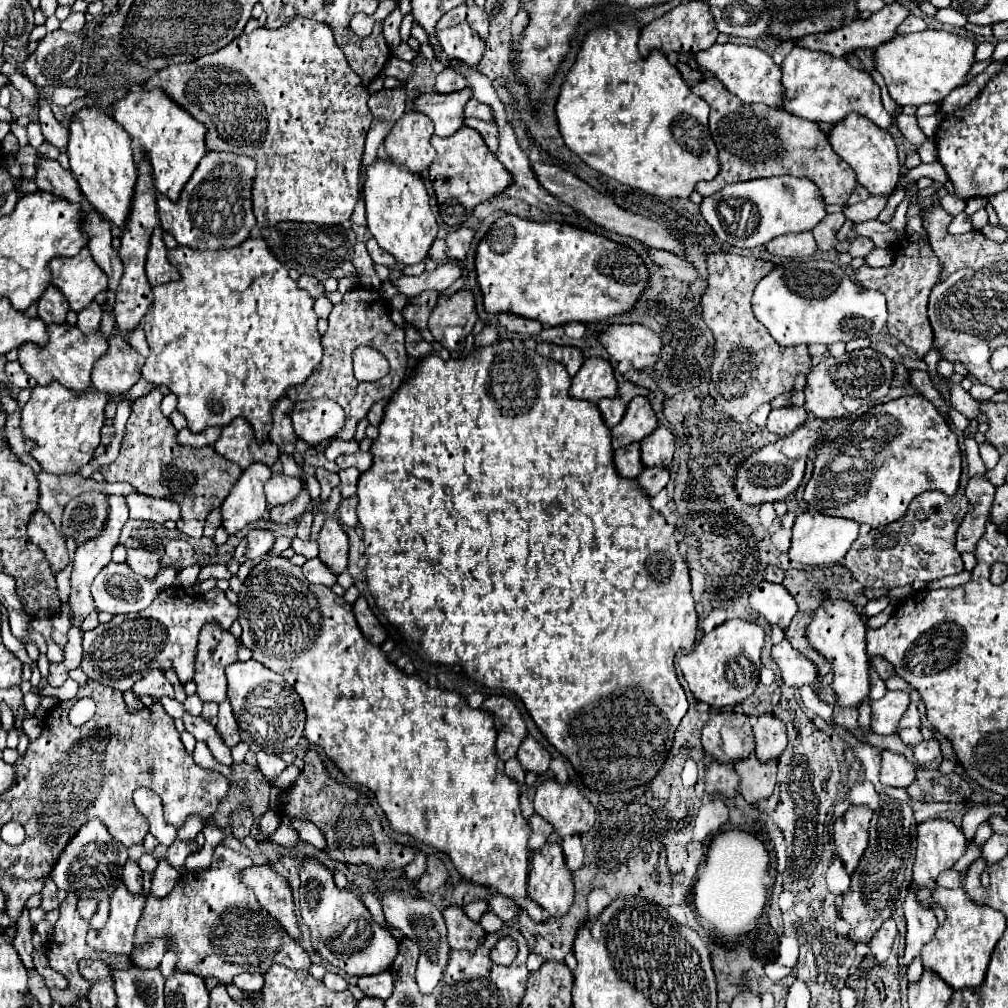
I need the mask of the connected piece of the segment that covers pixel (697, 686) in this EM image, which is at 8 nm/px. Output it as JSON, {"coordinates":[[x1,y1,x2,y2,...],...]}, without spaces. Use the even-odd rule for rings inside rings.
{"coordinates":[[743,619,725,621,723,625,705,633,691,651,679,657,679,667,695,699,721,709,751,697,759,683,759,669,761,669,759,655,763,649,763,641,765,631,757,623]]}

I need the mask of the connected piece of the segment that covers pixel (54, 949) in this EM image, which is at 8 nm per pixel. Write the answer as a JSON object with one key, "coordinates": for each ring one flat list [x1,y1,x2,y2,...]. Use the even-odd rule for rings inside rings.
{"coordinates":[[69,893,67,899,61,903,61,907,59,907,61,915,59,915,59,921,55,923,53,939,51,939,51,943,47,943,49,965,51,965,55,971,63,973,63,975,69,979,69,989,65,989,65,991,61,991,61,989,51,989,53,1001,59,1001,59,1003,63,1003,63,1005,77,1005,77,997,79,997,79,995,87,995,87,991,89,991,89,983,87,983,87,981,79,975,79,971,77,971,77,961,79,961,79,959,103,959,103,961,107,961,107,965,109,965,111,969,129,969,129,967,133,965,127,955,103,953,103,951,95,951,95,949,91,949,91,947,88,946,86,936,89,931,89,921,83,919,83,917,77,913,77,901,79,901,79,897,77,897,75,893]]}

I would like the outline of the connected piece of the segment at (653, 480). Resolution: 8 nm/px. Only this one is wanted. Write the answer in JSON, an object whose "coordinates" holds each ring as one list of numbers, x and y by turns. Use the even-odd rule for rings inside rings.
{"coordinates":[[647,467,637,477,637,481,647,491,647,495,657,495,669,483,669,475,671,475,671,471,665,467]]}

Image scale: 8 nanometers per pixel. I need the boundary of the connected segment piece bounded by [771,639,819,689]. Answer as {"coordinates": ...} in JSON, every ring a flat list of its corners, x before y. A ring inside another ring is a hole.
{"coordinates":[[783,639,779,645,773,645,771,657,779,665,781,677,789,687,799,689,803,685,815,685,819,677,819,667,803,653,793,649,787,639]]}

